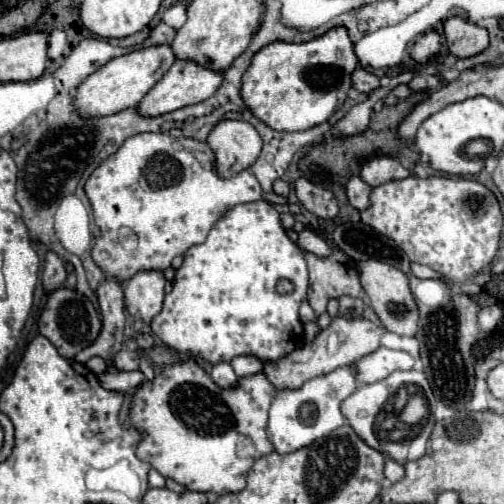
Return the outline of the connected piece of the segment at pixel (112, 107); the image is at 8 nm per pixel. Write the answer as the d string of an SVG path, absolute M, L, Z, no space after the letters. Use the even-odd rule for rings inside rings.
M171 44L149 46L113 58L111 62L101 66L97 72L87 76L79 84L75 94L75 108L81 116L107 116L137 106L143 100L143 96L165 76L165 72L171 68L173 62L175 62L175 52Z

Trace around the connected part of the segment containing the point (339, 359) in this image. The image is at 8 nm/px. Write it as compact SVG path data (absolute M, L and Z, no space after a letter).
M337 316L333 318L333 322L329 324L329 328L321 330L313 342L303 344L301 348L293 350L291 354L283 356L281 360L275 362L265 362L263 372L267 374L267 378L271 380L271 384L279 390L279 388L299 388L301 384L305 384L307 380L315 378L315 376L323 376L327 372L333 372L339 366L347 366L353 364L355 360L375 352L379 348L379 340L381 334L385 330L365 318L343 318Z

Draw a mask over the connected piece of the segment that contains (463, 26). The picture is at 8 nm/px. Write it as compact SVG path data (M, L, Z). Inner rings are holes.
M453 16L445 20L445 38L447 38L449 50L457 58L475 56L481 50L485 50L489 44L487 30L461 16Z

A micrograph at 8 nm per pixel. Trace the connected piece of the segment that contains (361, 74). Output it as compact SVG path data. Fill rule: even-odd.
M355 68L355 72L353 72L353 86L359 90L359 92L373 92L375 88L379 88L379 78L375 76L375 74L371 74L371 72L367 72L365 68Z

